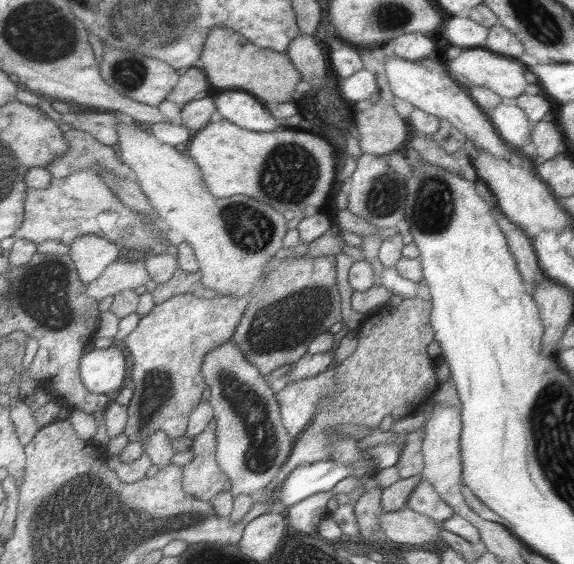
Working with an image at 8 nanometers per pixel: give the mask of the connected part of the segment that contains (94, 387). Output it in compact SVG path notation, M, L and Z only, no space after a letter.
M116 345L108 349L92 349L80 357L80 379L84 389L92 395L114 397L120 393L124 373L124 357Z

